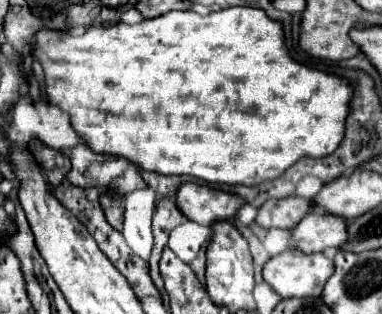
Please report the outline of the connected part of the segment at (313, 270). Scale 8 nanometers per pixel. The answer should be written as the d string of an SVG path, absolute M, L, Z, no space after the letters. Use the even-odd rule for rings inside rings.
M284 251L280 255L274 255L266 261L262 275L264 281L282 297L320 297L328 277L332 275L332 261L328 257L324 257L322 253L302 253L302 251Z

